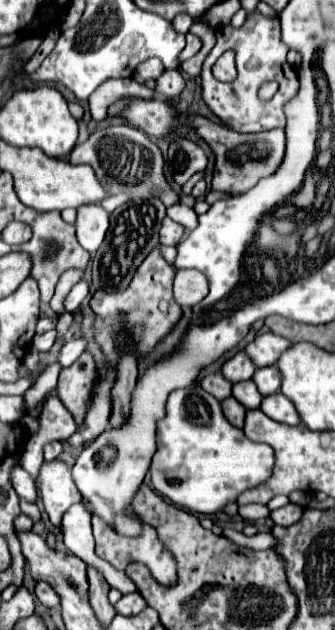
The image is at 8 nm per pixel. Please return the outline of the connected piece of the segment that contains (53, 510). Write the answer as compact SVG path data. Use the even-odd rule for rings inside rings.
M61 460L43 462L35 478L35 484L45 504L45 512L49 514L55 526L61 524L61 516L69 510L69 506L81 502L81 494L77 486L73 486L71 464L67 462L61 462Z

